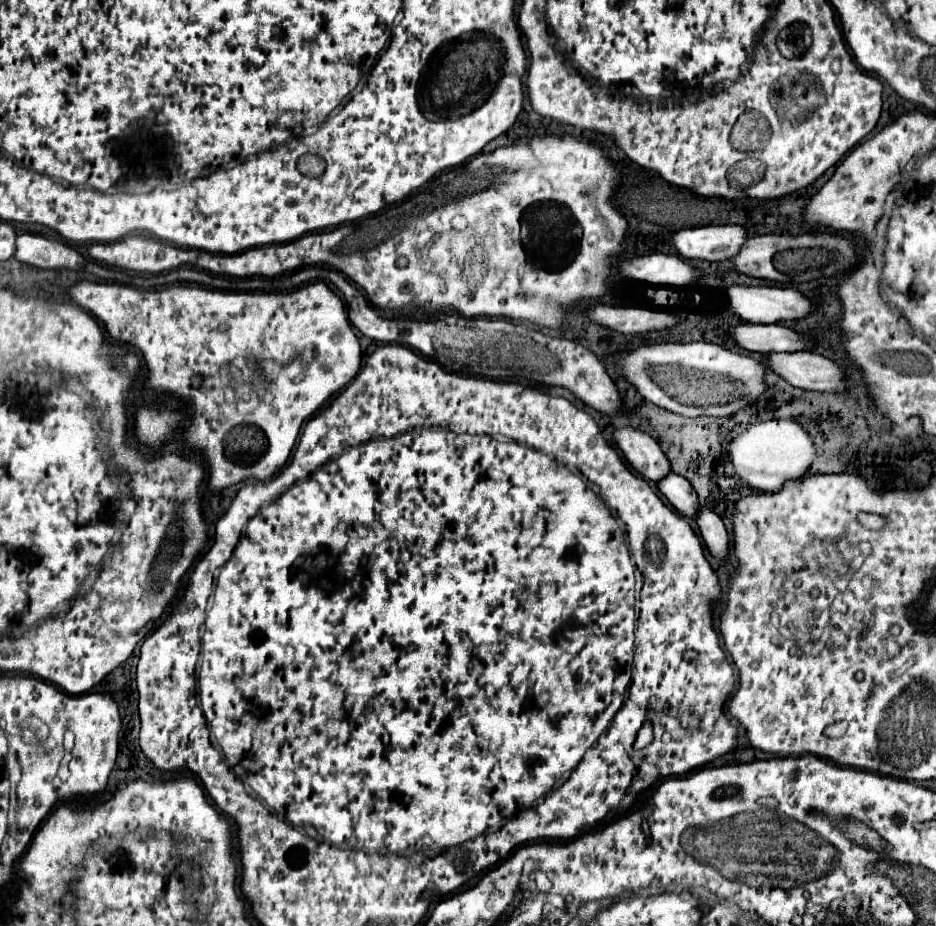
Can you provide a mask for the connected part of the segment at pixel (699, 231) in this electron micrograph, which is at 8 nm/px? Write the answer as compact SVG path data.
M740 225L688 227L672 235L672 245L680 257L706 261L724 261L736 255L744 241L746 229Z

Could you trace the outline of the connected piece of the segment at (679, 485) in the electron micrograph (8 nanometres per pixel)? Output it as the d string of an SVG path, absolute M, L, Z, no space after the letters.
M670 471L666 477L658 481L658 489L670 501L670 505L674 505L678 513L686 517L694 517L696 507L698 507L698 495L696 491L692 495L692 485L688 483L688 479Z

